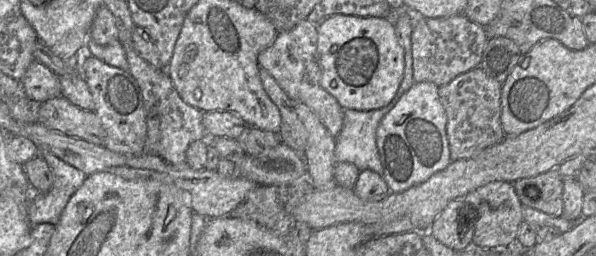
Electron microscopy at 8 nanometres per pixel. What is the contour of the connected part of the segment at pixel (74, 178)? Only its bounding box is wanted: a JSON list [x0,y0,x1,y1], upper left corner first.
[26,149,87,225]

